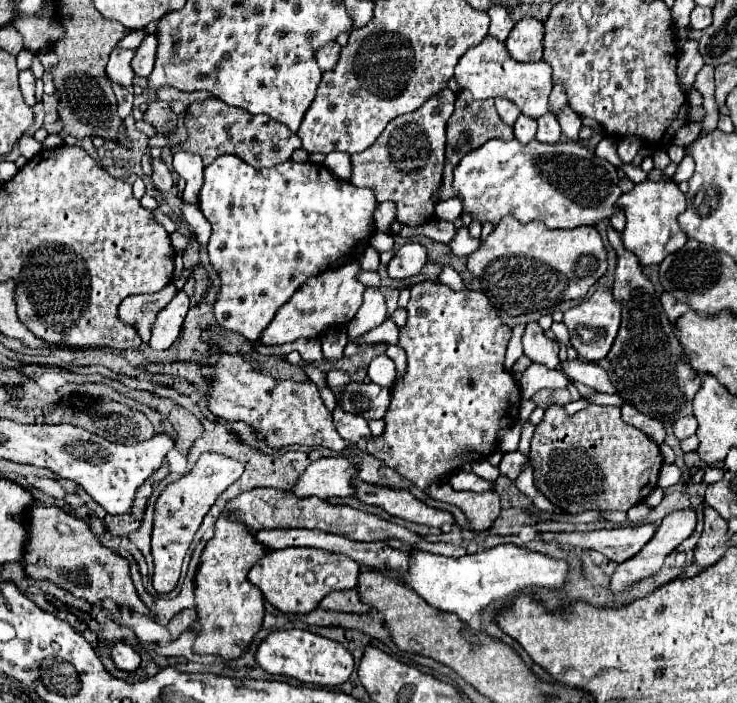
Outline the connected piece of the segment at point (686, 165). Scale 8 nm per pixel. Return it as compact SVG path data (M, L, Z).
M685 155L685 159L677 165L677 171L675 171L675 175L673 175L671 179L673 179L675 183L689 181L689 179L691 179L691 175L693 175L693 167L695 167L695 163L693 163L691 155Z

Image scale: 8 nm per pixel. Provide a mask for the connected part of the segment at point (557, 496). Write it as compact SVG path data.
M551 405L545 409L543 421L535 427L531 439L529 463L535 473L535 487L559 509L567 513L583 513L583 511L609 511L619 509L627 511L633 505L641 503L655 487L657 477L663 465L663 455L659 445L649 439L637 427L627 425L621 419L619 407L601 407L589 405L575 415L567 415L561 405Z

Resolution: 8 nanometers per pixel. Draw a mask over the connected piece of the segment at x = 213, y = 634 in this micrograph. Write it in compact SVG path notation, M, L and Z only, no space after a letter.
M221 515L215 523L215 535L207 541L199 571L195 575L195 609L201 629L193 643L193 651L199 655L219 655L225 661L233 661L247 653L263 623L265 600L261 591L247 581L247 573L267 551L255 541L251 529L245 529L239 521L227 519L229 517Z

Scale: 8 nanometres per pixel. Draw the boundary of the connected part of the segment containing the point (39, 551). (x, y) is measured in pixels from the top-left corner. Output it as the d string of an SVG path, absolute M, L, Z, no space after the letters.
M37 501L29 505L27 513L29 537L21 563L29 577L47 579L89 603L97 603L99 599L113 599L117 607L125 607L149 617L149 609L145 609L143 601L137 597L135 585L129 577L129 561L119 553L103 547L83 519L69 515L61 507L45 507Z

